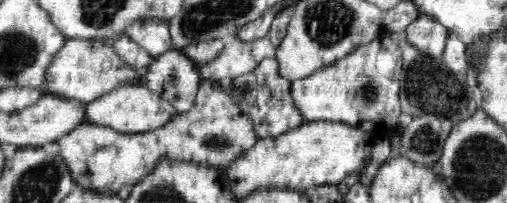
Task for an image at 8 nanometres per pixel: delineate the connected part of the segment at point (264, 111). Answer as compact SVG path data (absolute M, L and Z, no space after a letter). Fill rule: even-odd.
M275 56L263 60L251 73L232 81L229 94L233 102L251 117L257 137L274 138L305 123L303 115L296 109L295 102L291 99L291 83L291 80L279 74Z

